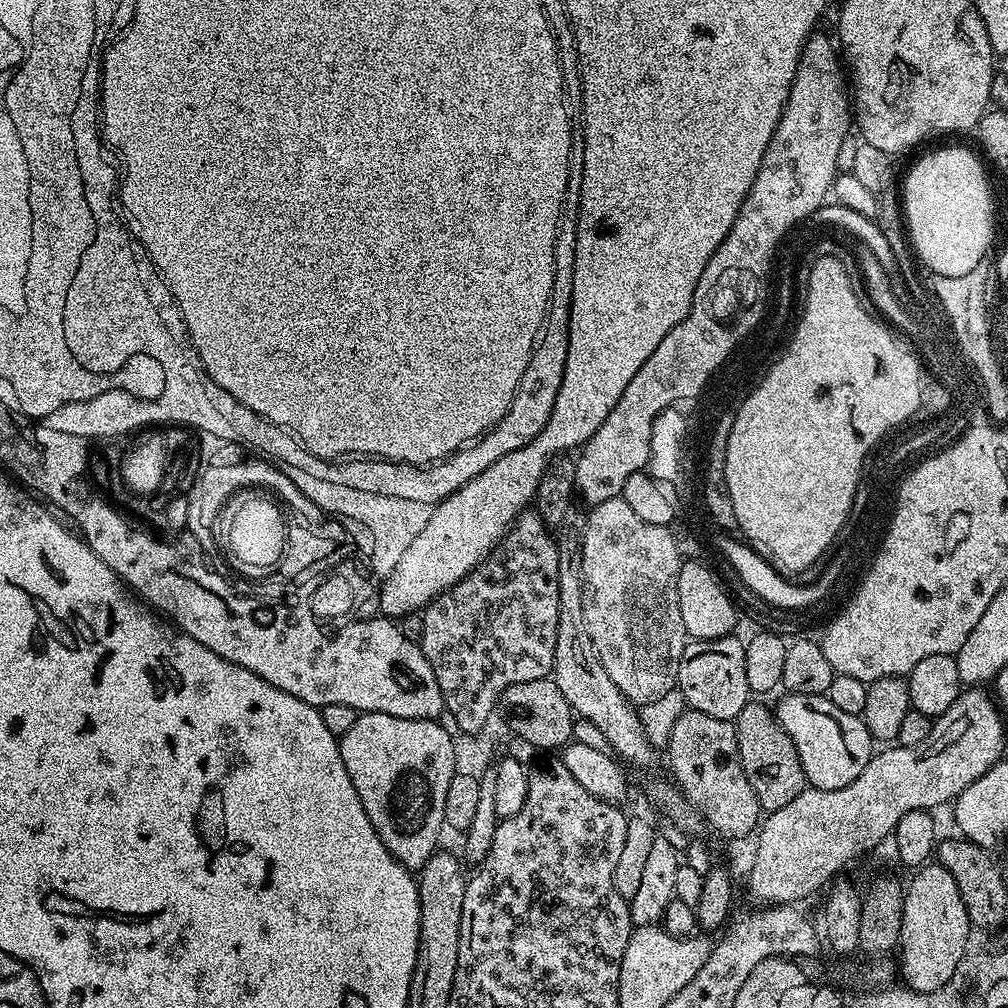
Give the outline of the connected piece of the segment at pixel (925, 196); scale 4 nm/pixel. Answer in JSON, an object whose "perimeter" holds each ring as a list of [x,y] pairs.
{"perimeter":[[[940,148],[937,152],[926,153],[909,170],[908,177],[904,180],[902,216],[906,221],[906,236],[910,241],[911,251],[915,253],[918,260],[920,255],[921,262],[929,268],[930,273],[937,276],[944,272],[968,272],[968,268],[972,268],[972,264],[980,260],[980,252],[984,252],[984,244],[994,244],[992,188],[988,185],[987,174],[984,173],[985,165],[981,157],[977,156],[964,148]]]}

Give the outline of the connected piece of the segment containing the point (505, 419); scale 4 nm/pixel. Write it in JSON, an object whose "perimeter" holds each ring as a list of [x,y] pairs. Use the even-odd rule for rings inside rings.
{"perimeter":[[[554,294],[551,297],[551,302],[548,304],[548,316],[545,320],[545,325],[541,331],[541,336],[539,340],[536,343],[536,348],[532,352],[531,360],[527,363],[526,371],[524,375],[522,376],[522,380],[519,383],[519,390],[516,391],[514,402],[511,404],[510,410],[506,412],[506,414],[499,420],[498,426],[496,426],[496,429],[493,433],[491,433],[488,440],[483,441],[481,445],[473,446],[467,451],[458,452],[451,454],[450,456],[445,456],[442,460],[436,461],[436,467],[435,469],[425,469],[425,472],[422,472],[420,469],[414,469],[412,468],[406,468],[406,467],[400,467],[400,465],[393,465],[393,464],[384,464],[382,467],[380,467],[379,471],[382,473],[377,481],[374,480],[360,480],[360,490],[362,492],[372,492],[374,494],[380,494],[382,496],[392,496],[392,498],[402,498],[404,500],[411,500],[413,502],[420,502],[420,503],[428,503],[430,505],[436,505],[439,504],[441,501],[443,501],[446,497],[452,496],[454,493],[459,492],[460,488],[466,484],[466,482],[472,480],[472,478],[478,478],[478,474],[486,470],[487,466],[492,465],[494,462],[498,460],[498,458],[504,457],[508,453],[513,453],[514,450],[521,449],[522,446],[528,445],[530,442],[534,440],[542,432],[542,430],[546,426],[546,422],[549,421],[550,414],[553,413],[554,408],[554,402],[557,401],[558,396],[558,390],[561,388],[562,384],[562,377],[565,373],[566,368],[566,357],[569,354],[569,320],[570,320],[570,302],[573,300],[573,296],[571,294]]]}

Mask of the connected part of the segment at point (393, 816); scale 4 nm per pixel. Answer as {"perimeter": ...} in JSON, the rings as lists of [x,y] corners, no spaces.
{"perimeter":[[[362,712],[338,743],[346,774],[362,798],[362,810],[388,853],[409,870],[423,868],[437,851],[436,839],[445,827],[446,789],[457,772],[453,734],[436,720]]]}

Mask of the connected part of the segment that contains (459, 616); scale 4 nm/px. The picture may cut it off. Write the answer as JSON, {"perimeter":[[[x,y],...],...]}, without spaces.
{"perimeter":[[[525,510],[517,516],[512,527],[508,529],[504,539],[496,545],[496,548],[489,554],[487,560],[484,560],[473,570],[466,578],[462,578],[453,586],[447,588],[440,596],[436,596],[423,609],[422,617],[424,619],[424,632],[418,641],[422,654],[426,658],[426,662],[430,662],[430,666],[434,670],[434,676],[438,678],[438,684],[444,695],[444,706],[447,715],[456,719],[456,724],[460,727],[461,733],[475,733],[477,730],[483,729],[483,724],[492,716],[492,711],[497,711],[498,705],[501,703],[503,694],[510,686],[518,686],[522,682],[534,682],[535,680],[543,680],[553,671],[555,662],[555,642],[556,631],[559,622],[559,594],[558,594],[558,546],[553,529],[544,524],[543,518],[536,510]]]}

